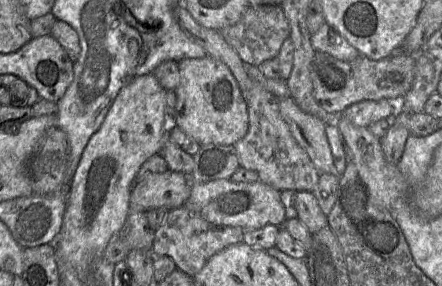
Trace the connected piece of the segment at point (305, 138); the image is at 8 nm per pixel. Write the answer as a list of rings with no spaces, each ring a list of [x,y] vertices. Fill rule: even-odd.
[[[291,96],[278,99],[282,118],[295,140],[309,155],[319,174],[337,174],[326,136],[328,117],[304,112]]]

